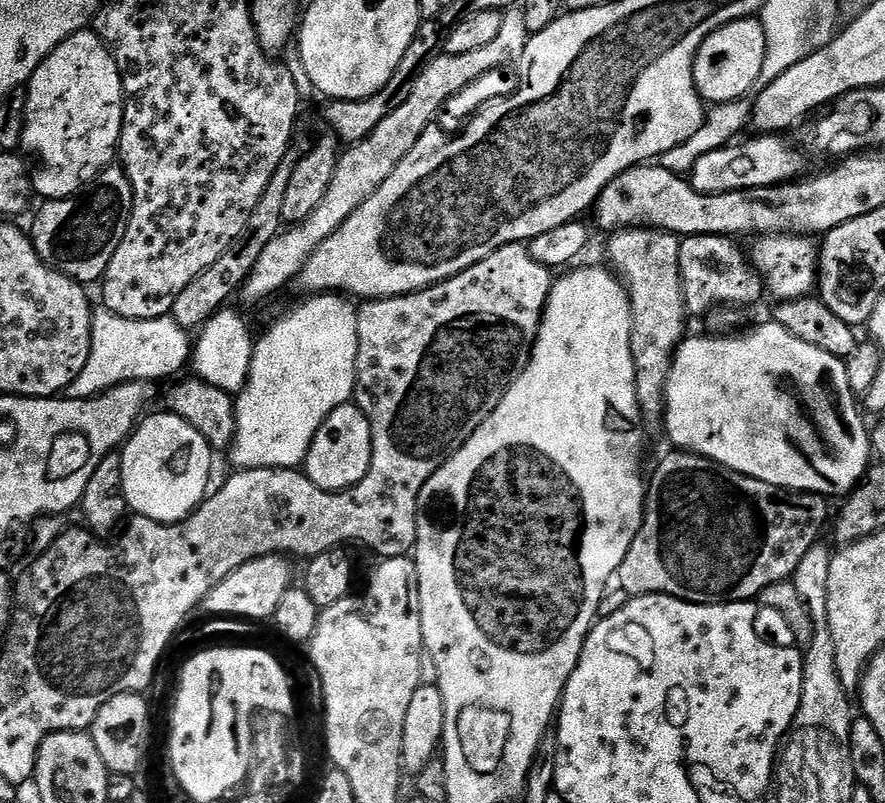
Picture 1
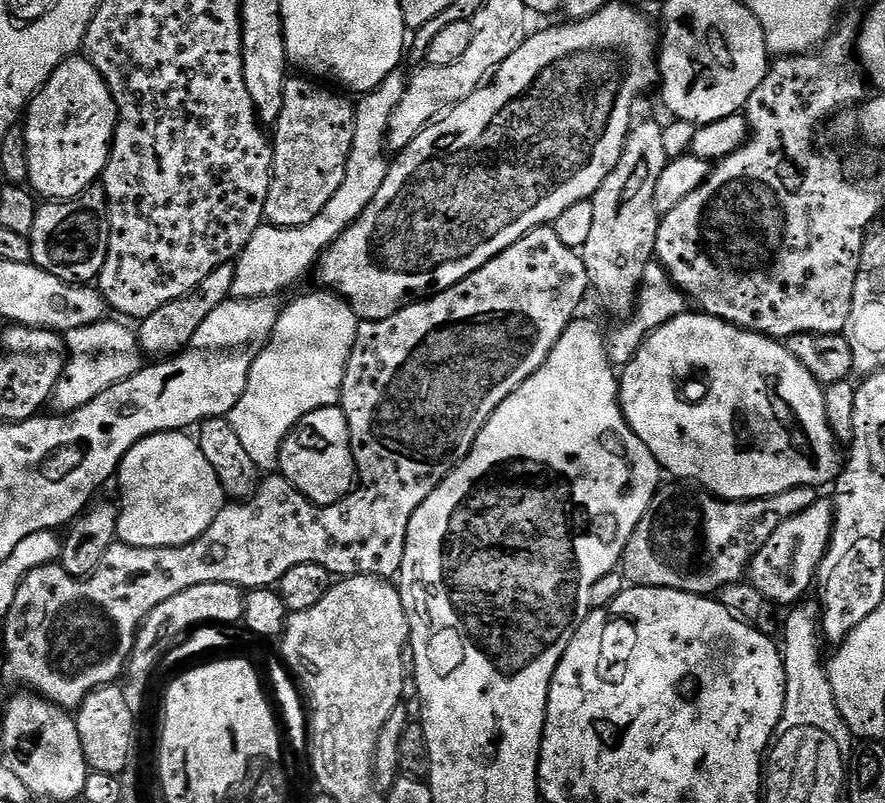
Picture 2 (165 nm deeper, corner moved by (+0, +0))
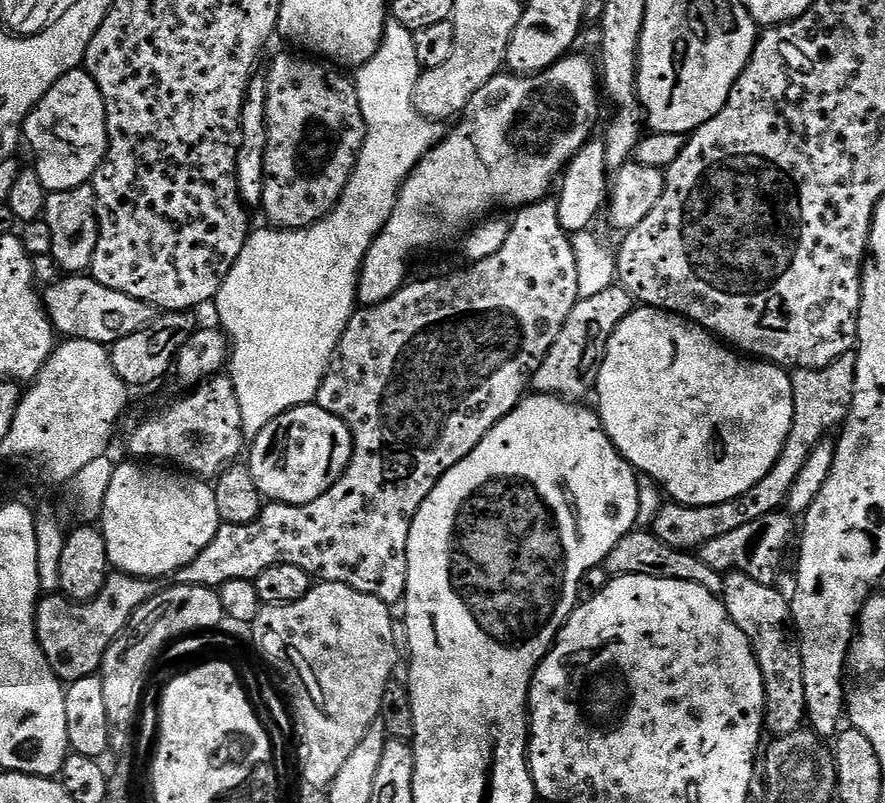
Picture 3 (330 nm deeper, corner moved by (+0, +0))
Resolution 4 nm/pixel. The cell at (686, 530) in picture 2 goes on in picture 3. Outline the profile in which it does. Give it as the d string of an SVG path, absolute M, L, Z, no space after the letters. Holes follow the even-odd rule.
M850 351L839 356L830 366L825 368L797 368L791 373L792 393L794 394L794 422L790 426L790 434L782 446L782 454L774 462L774 466L746 494L724 504L711 504L690 508L686 504L667 502L656 512L650 531L666 546L674 549L698 550L710 538L718 535L718 527L724 516L740 516L736 518L755 518L769 516L771 512L783 509L788 503L788 495L802 470L806 466L806 458L818 446L820 440L835 433L848 417L854 394L854 378L856 377L856 354Z

